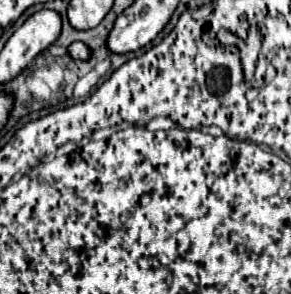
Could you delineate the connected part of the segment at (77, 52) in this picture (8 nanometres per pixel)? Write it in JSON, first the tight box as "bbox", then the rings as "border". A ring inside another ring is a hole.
{"bbox":[67,41,91,59],"border":[[[81,41],[71,43],[71,45],[67,47],[67,53],[69,53],[73,59],[89,59],[89,55],[91,55],[89,47],[87,47],[85,43],[81,43]]]}

